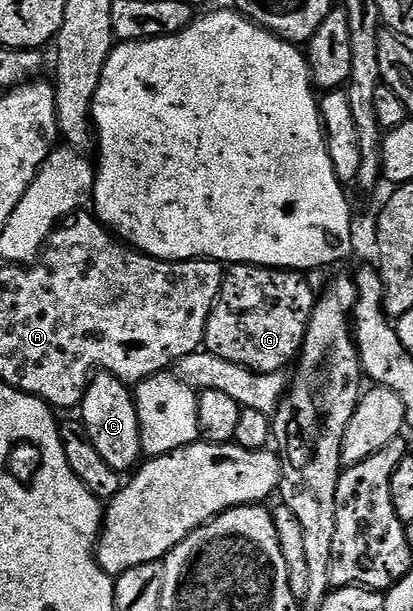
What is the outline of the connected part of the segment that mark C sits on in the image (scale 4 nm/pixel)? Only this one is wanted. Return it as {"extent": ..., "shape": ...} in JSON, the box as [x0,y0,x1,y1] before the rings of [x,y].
{"extent":[79,370,143,472],"shape":[[[106,370],[96,371],[89,379],[89,386],[79,407],[80,425],[91,444],[95,444],[95,452],[111,464],[118,472],[133,472],[138,469],[143,458],[141,449],[141,425],[137,411],[137,399],[134,391],[121,378],[108,374]]]}

